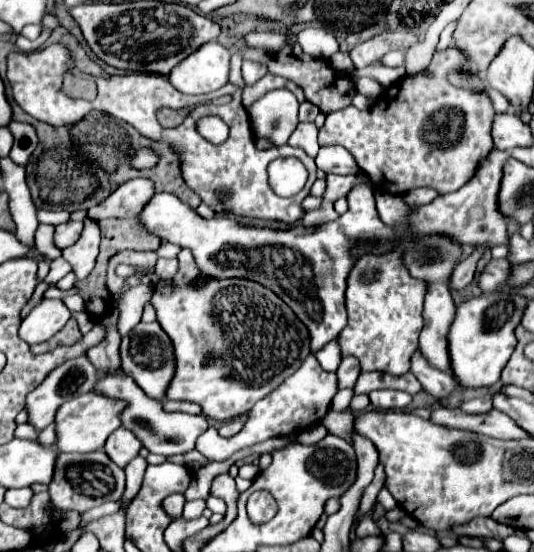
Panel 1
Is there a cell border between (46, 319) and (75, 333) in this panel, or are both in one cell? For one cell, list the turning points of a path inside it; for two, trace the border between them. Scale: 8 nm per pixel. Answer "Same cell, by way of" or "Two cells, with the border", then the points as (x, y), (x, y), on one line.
Two cells, with the border (31, 347), (37, 344), (47, 343), (51, 338), (55, 337), (55, 334), (57, 334), (59, 330), (62, 330), (62, 325), (65, 325), (68, 322)

